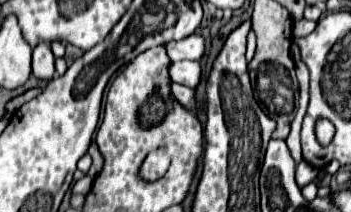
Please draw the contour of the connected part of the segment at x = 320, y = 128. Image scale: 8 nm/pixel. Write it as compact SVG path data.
M328 119L316 121L316 139L320 141L320 145L328 145L332 141L332 135L334 135L334 125Z

